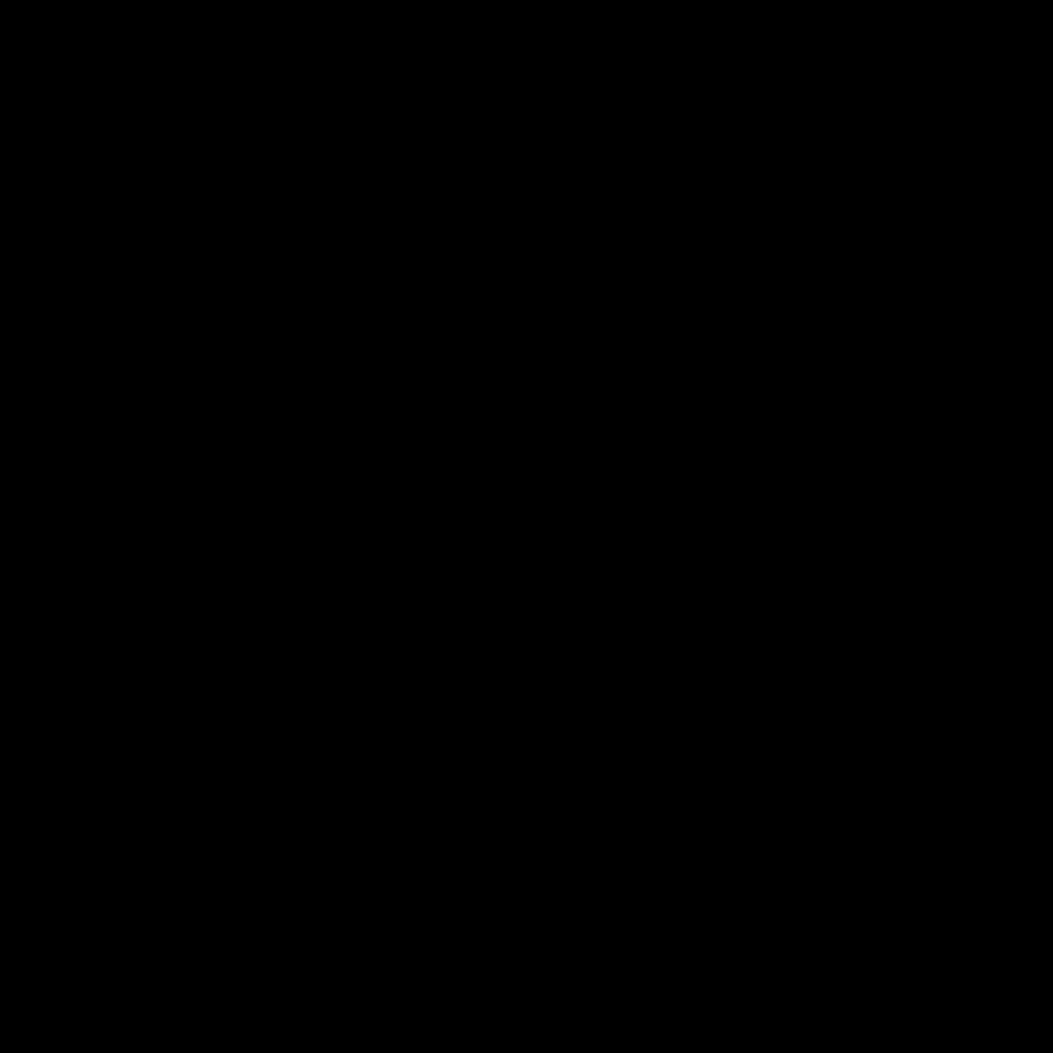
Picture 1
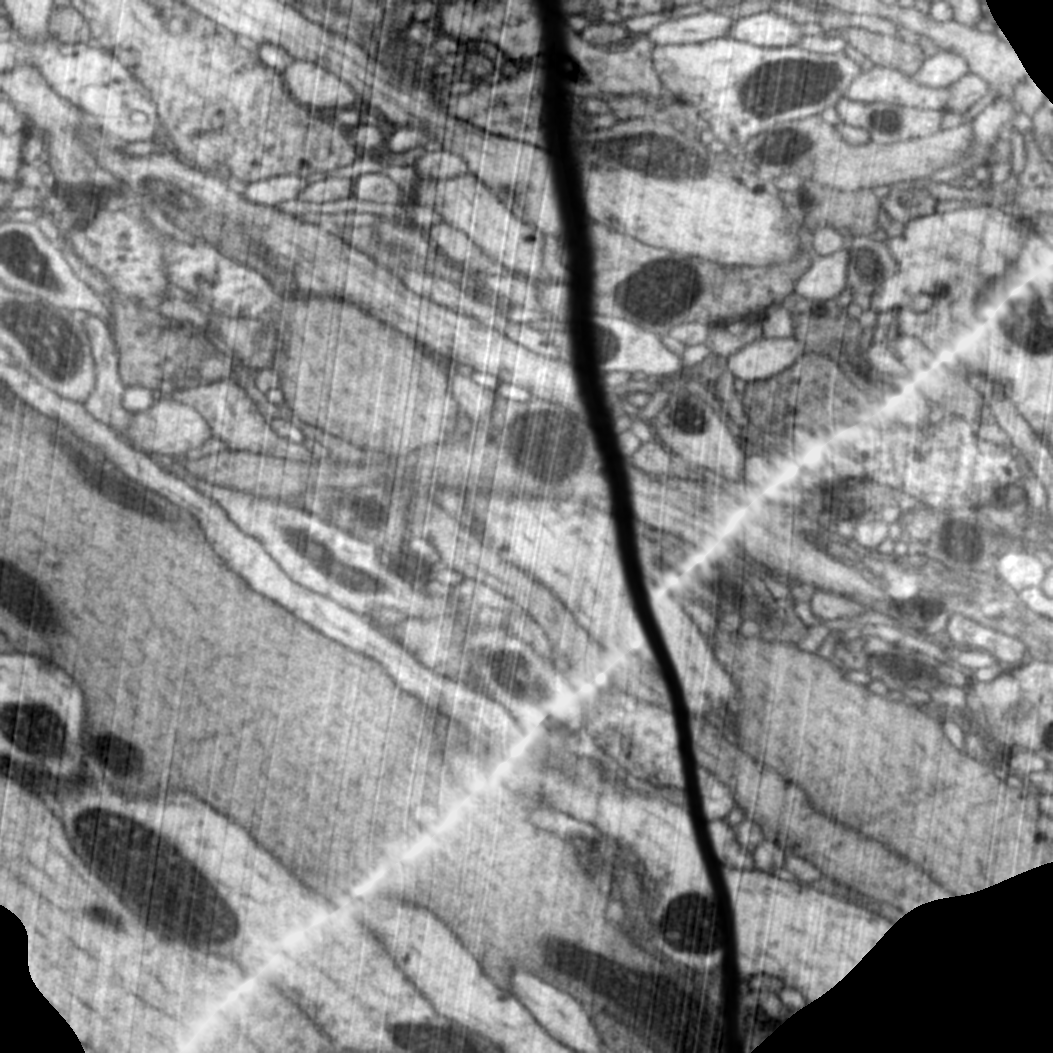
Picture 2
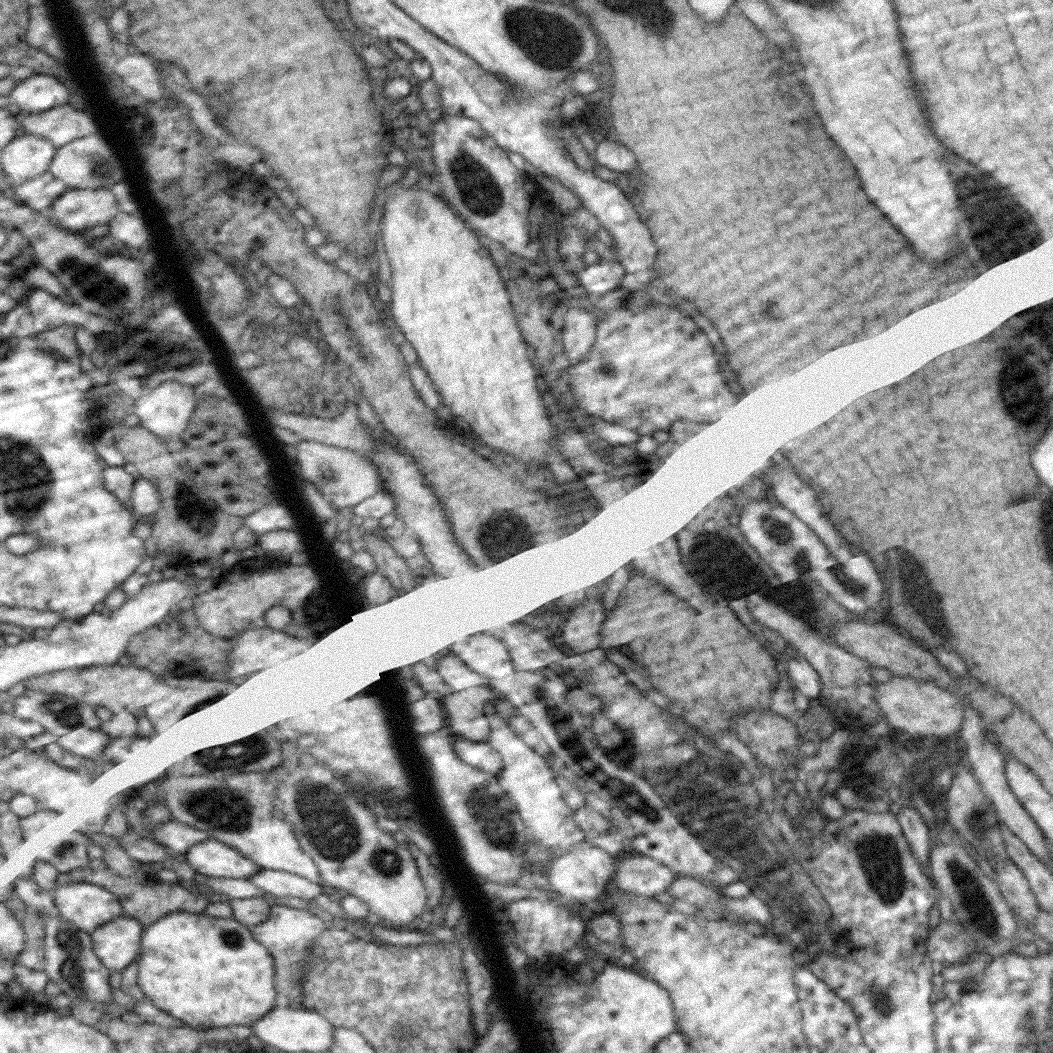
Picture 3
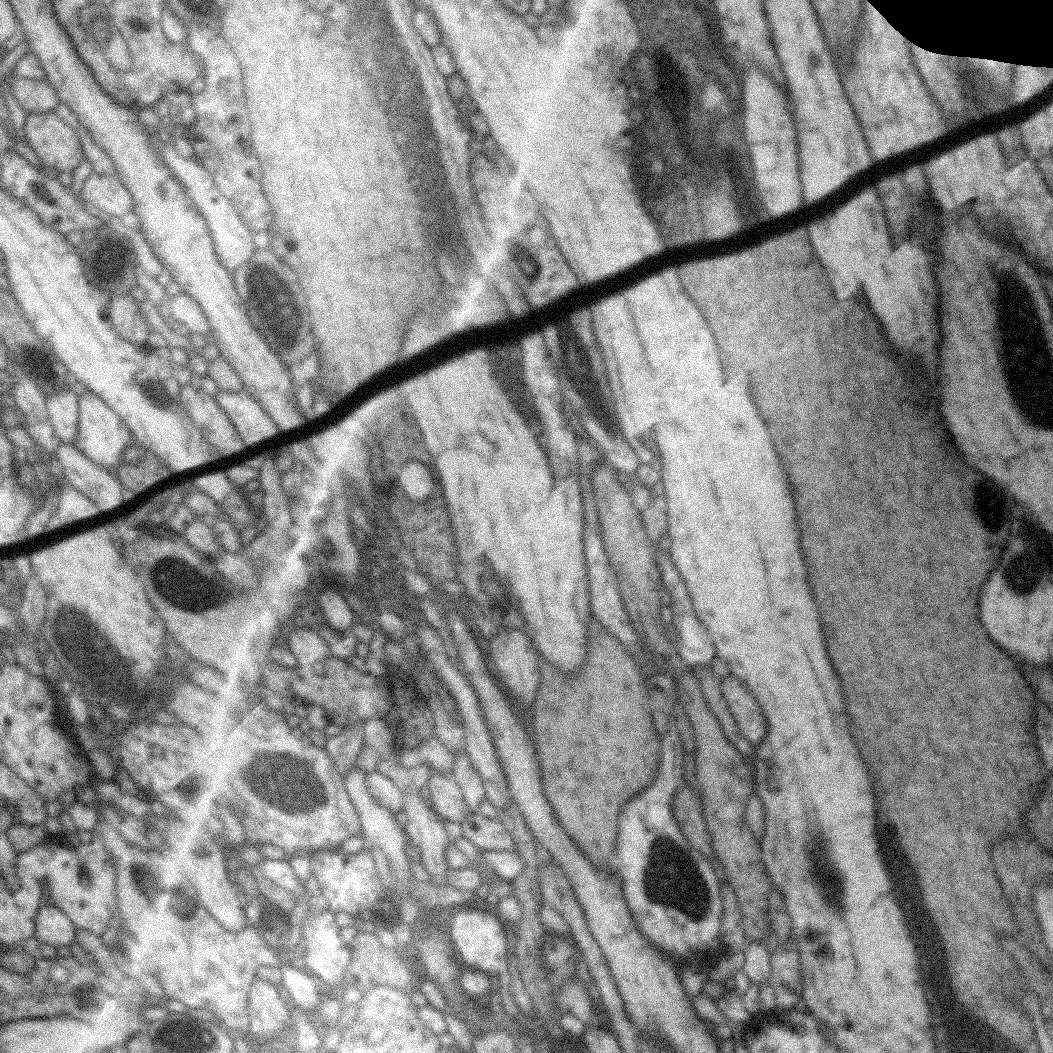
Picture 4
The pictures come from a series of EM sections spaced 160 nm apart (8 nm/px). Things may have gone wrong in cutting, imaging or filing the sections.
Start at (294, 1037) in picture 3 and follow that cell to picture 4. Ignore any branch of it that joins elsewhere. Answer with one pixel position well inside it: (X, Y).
(51, 926)

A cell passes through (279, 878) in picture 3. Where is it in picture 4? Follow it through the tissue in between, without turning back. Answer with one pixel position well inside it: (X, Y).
(31, 808)

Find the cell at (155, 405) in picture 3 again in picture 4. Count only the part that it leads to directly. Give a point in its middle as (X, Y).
(101, 434)

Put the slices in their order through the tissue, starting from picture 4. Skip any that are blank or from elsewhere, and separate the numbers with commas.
4, 2, 3

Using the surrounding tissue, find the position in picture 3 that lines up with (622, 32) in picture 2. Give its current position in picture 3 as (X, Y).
(328, 901)

